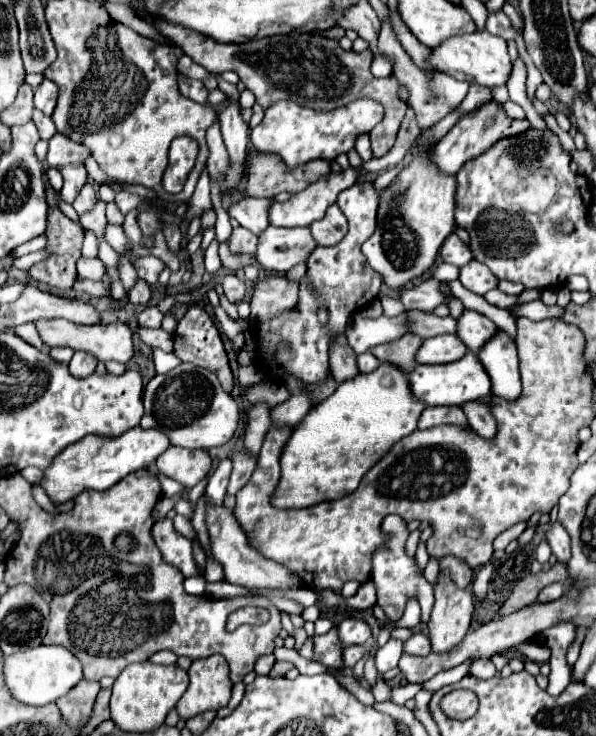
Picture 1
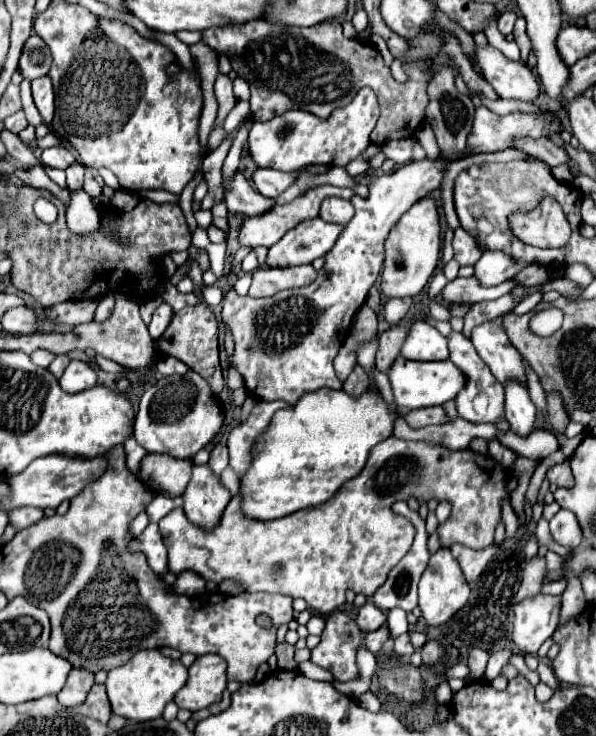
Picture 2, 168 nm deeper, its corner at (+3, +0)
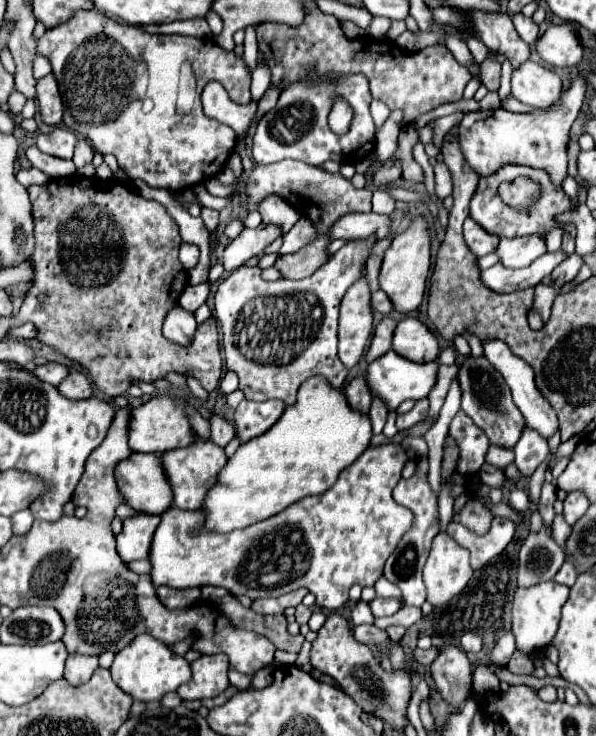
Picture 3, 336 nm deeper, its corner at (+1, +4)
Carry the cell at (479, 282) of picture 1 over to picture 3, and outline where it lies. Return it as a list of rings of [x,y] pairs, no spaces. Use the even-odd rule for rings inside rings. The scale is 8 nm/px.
[[[536,234],[520,238],[502,238],[496,248],[500,262],[508,268],[524,268],[532,264],[536,258],[540,258],[544,252],[546,252],[546,242],[542,236]]]

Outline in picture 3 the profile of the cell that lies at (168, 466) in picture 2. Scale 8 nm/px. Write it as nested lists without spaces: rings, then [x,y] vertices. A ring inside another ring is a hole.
[[[130,454],[126,460],[118,462],[114,470],[114,478],[124,502],[130,508],[138,512],[146,512],[146,514],[162,514],[172,504],[172,492],[168,488],[168,480],[156,456],[158,454]]]

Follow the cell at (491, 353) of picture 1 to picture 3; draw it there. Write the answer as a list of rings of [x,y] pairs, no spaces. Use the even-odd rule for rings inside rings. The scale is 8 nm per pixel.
[[[524,428],[522,438],[514,448],[514,454],[516,454],[514,464],[522,476],[530,478],[534,474],[534,470],[546,460],[548,452],[550,452],[548,442],[540,434],[536,434],[536,430]]]

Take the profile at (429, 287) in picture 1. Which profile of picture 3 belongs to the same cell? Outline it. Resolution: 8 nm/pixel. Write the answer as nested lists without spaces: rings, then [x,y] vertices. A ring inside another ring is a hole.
[[[558,250],[558,252],[546,252],[534,264],[518,270],[508,270],[506,266],[496,264],[482,272],[482,282],[494,292],[516,292],[516,290],[534,288],[536,284],[542,282],[542,278],[550,276],[552,270],[558,264],[562,264],[566,258],[568,254],[564,250]]]

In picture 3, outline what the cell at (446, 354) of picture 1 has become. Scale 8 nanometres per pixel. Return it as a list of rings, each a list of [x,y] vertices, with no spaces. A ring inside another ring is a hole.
[[[408,316],[394,330],[392,350],[410,362],[432,362],[438,356],[438,340],[418,318]]]

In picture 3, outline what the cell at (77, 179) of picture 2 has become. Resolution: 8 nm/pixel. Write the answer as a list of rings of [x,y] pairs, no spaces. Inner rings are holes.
[[[78,138],[72,162],[74,162],[78,168],[82,168],[84,164],[92,162],[92,154],[94,154],[94,150],[92,150],[92,144],[90,144],[86,138]]]

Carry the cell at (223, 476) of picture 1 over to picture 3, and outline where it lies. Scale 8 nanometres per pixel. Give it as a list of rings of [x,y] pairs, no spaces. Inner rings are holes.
[[[220,416],[210,418],[210,430],[212,430],[212,440],[222,448],[236,436],[236,430],[234,430],[232,422],[228,422]]]

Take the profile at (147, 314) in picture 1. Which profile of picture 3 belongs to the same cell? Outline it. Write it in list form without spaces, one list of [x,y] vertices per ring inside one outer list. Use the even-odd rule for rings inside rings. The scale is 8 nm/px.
[[[176,306],[168,312],[166,320],[164,320],[164,328],[162,334],[166,340],[176,342],[178,346],[190,346],[192,344],[192,336],[196,332],[196,320],[190,312],[186,312],[184,308]]]

